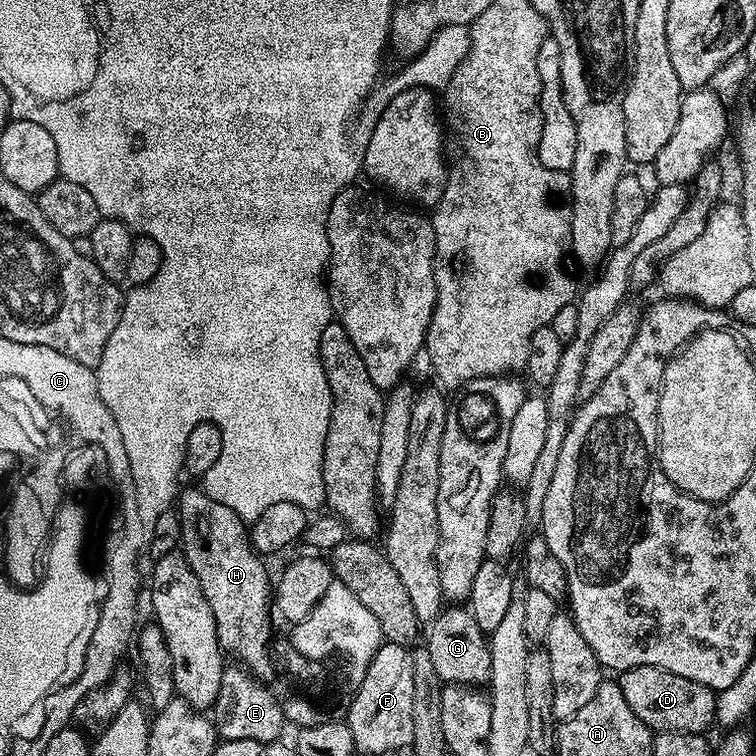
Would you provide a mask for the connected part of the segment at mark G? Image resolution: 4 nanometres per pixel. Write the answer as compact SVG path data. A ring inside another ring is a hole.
M444 606L431 624L427 625L428 644L426 651L430 654L430 662L434 662L434 670L438 670L444 684L462 684L465 686L484 686L490 678L490 650L485 635L474 622L471 611L464 606Z

